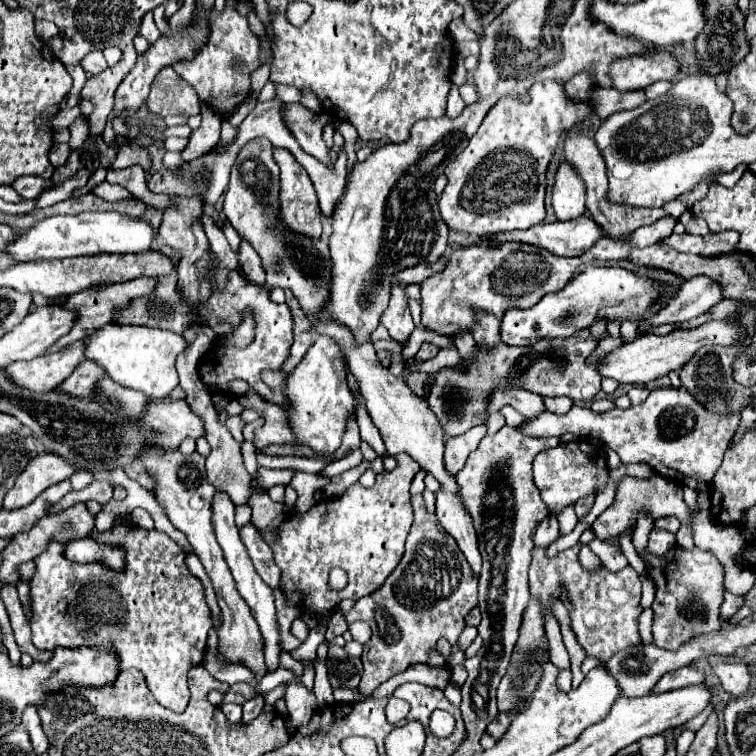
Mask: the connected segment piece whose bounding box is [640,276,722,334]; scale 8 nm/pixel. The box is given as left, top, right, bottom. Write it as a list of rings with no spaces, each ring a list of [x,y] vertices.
[[[694,276],[686,280],[678,292],[678,298],[672,298],[670,304],[650,320],[640,322],[640,334],[646,332],[648,324],[678,324],[700,316],[722,300],[720,286],[708,276]]]

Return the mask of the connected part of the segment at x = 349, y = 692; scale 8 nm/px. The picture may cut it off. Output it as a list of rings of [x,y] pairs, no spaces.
[[[334,688],[334,700],[336,702],[360,702],[360,700],[368,700],[368,698],[374,698],[374,694],[370,696],[360,696],[358,688]]]

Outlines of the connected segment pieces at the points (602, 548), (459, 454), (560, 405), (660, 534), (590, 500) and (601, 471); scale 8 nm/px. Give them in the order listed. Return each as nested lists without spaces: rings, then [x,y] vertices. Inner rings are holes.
[[[594,538],[588,548],[600,558],[603,565],[610,570],[610,572],[617,572],[629,565],[628,560],[623,555],[620,546],[611,546],[607,543]]]
[[[476,426],[456,438],[446,440],[446,450],[444,450],[444,468],[448,474],[456,474],[464,468],[464,462],[472,450],[480,444],[480,440],[486,436],[484,426]]]
[[[544,398],[544,404],[546,404],[546,410],[552,414],[566,414],[574,406],[570,398]]]
[[[652,526],[650,534],[648,534],[648,550],[644,550],[644,554],[646,554],[646,552],[666,554],[668,548],[672,548],[674,544],[676,544],[675,534]]]
[[[590,495],[587,498],[580,499],[574,509],[579,520],[585,518],[595,502],[595,496]]]
[[[570,442],[570,444],[560,444],[552,450],[540,452],[534,458],[532,470],[534,482],[542,494],[542,500],[546,502],[552,514],[558,514],[560,508],[568,504],[576,504],[578,498],[600,492],[608,480],[608,466],[606,466],[604,452],[598,452],[584,442],[582,446],[580,442]]]

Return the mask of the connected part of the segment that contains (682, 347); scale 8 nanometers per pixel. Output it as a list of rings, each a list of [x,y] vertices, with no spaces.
[[[724,320],[706,322],[694,330],[674,330],[666,336],[642,334],[642,336],[636,336],[632,342],[622,344],[614,352],[598,358],[596,370],[602,378],[612,378],[620,384],[646,384],[672,370],[680,370],[680,366],[684,366],[684,362],[688,362],[688,358],[692,358],[692,354],[696,354],[696,350],[700,350],[702,346],[734,344],[740,336],[742,332],[738,330],[738,326],[724,322]]]

